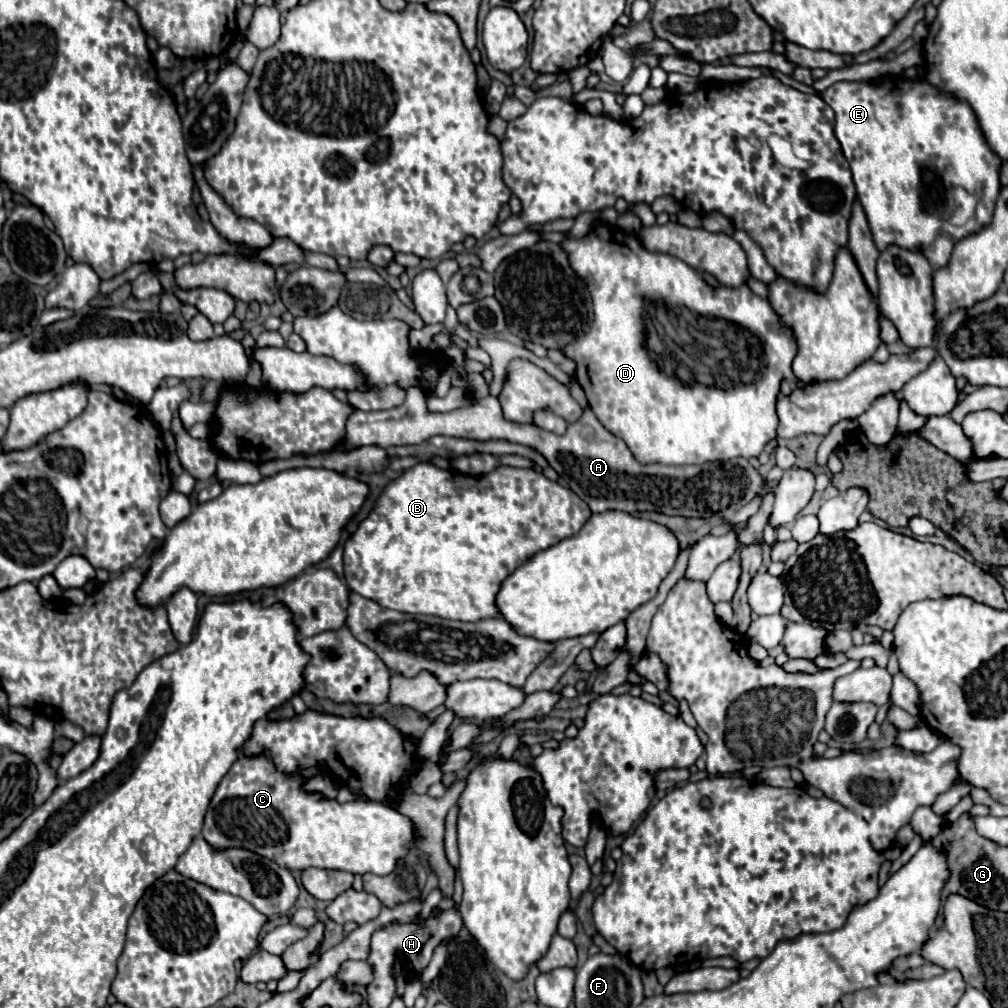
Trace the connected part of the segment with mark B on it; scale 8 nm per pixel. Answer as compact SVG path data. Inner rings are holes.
M416 464L390 482L378 498L378 506L358 526L344 546L344 582L348 588L382 608L428 614L460 622L502 618L494 596L512 570L540 550L578 534L592 516L588 504L572 490L548 480L532 468L498 466L486 476L466 476L432 464Z

